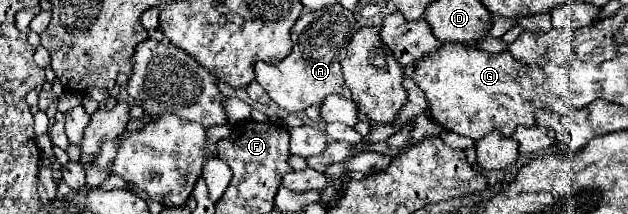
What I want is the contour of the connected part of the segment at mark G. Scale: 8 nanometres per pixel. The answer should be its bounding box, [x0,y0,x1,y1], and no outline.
[413,43,573,141]

